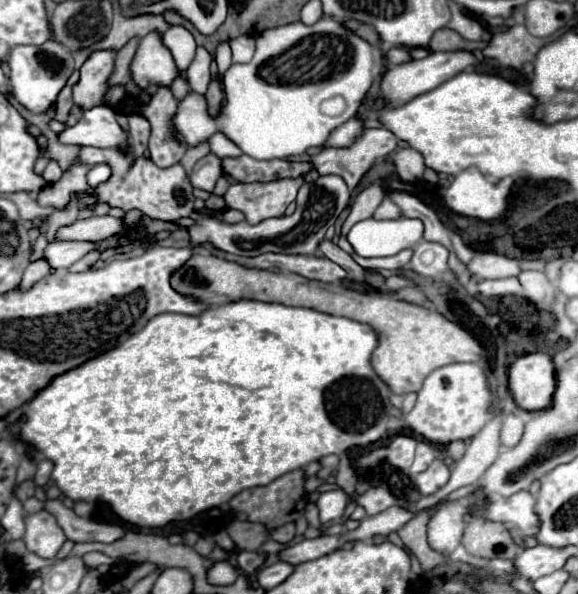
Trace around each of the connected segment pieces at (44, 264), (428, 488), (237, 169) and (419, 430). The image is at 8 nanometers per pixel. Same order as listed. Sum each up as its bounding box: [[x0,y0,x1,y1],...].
[[19,259,51,289],[415,459,449,495],[221,155,313,183],[403,363,491,445]]

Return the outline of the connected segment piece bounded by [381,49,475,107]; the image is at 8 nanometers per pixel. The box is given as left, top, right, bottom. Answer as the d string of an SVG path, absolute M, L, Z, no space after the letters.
M459 49L459 51L449 51L449 53L433 53L431 51L425 59L419 59L419 61L415 59L415 61L409 61L407 65L389 67L383 77L383 83L381 83L381 91L387 101L387 107L399 107L399 105L411 101L413 97L435 89L437 85L445 83L447 79L455 77L457 73L463 73L471 65L475 65L475 55L471 51Z

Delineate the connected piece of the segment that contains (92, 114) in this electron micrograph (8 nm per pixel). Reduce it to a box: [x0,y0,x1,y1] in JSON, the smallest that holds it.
[59,105,127,147]

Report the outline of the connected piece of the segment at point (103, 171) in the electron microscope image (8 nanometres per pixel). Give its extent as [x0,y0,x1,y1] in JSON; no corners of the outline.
[87,165,111,187]

